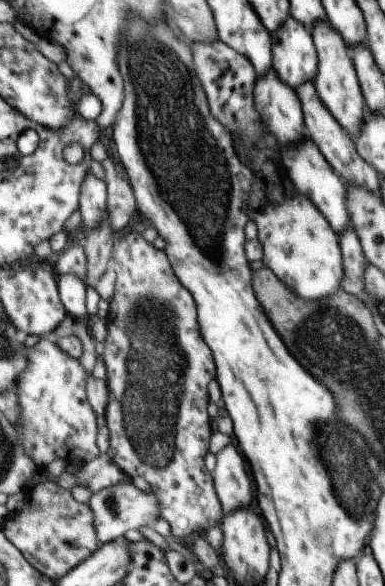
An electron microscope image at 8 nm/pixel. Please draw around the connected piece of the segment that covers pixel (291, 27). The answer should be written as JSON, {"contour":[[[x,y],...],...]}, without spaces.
{"contour":[[[292,17],[274,30],[270,69],[276,77],[296,90],[306,81],[313,83],[316,74],[316,51],[312,34]]]}

